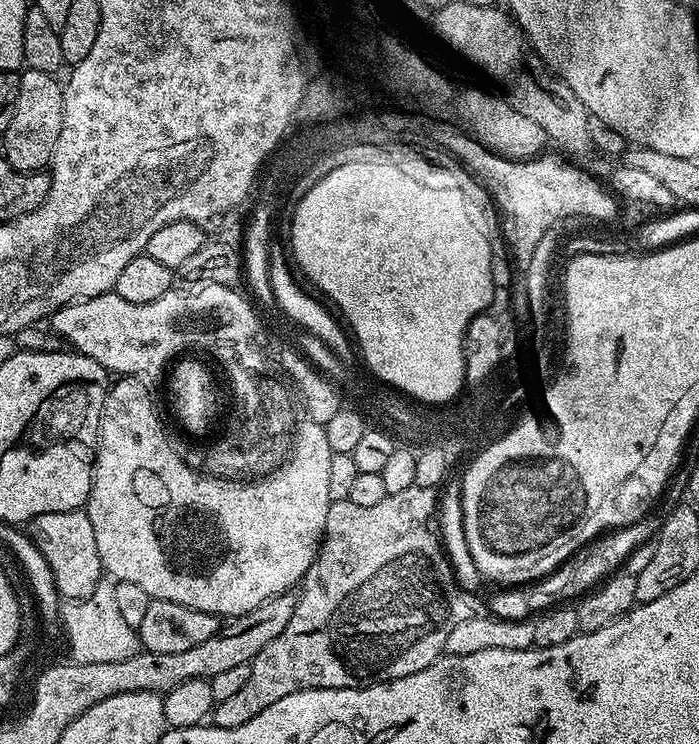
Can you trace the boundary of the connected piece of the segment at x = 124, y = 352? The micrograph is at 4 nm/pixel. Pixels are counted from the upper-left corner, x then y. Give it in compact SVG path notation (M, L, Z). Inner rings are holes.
M113 290L62 306L50 317L50 324L69 349L94 358L110 374L120 378L156 376L165 371L160 365L160 304L164 304L161 298L145 304L126 302Z

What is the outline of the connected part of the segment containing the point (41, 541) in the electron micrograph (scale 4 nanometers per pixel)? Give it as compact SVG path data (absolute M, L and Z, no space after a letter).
M87 511L38 514L26 525L26 535L46 558L54 574L56 590L65 601L85 600L100 585L102 569L98 558L98 542L94 542L94 526L90 526Z

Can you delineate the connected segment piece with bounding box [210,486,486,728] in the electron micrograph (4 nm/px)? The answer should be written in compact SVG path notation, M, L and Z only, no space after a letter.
M413 486L401 490L399 494L388 494L386 498L382 498L382 502L374 506L358 506L349 499L335 501L326 514L324 539L320 542L320 552L314 558L310 570L306 570L304 579L299 585L294 615L286 625L286 630L282 630L282 634L278 634L278 638L274 638L274 642L267 644L263 650L258 650L258 654L250 664L250 678L246 681L246 686L242 686L238 694L219 701L213 707L211 723L218 728L242 726L245 722L250 722L254 714L262 714L266 706L274 706L274 702L286 698L286 694L298 694L302 690L311 688L365 688L371 684L386 684L389 680L406 678L406 674L418 674L418 670L426 670L426 666L439 660L446 646L446 638L450 638L450 630L454 630L458 622L466 622L466 618L485 615L486 608L482 601L475 600L477 597L473 593L462 590L462 586L458 586L450 562L444 557L444 549L440 547L439 535L434 531L433 525L432 528L428 525L431 520L433 523L437 512L438 492L435 488Z

